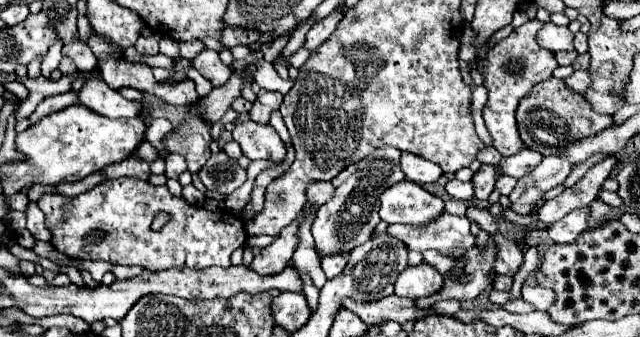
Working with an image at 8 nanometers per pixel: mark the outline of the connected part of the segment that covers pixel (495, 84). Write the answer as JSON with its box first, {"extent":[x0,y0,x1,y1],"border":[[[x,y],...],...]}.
{"extent":[478,19,558,155],"border":[[[532,19],[524,25],[520,25],[506,39],[502,39],[494,47],[490,47],[486,51],[486,57],[482,61],[478,61],[478,71],[482,73],[484,87],[488,89],[488,103],[484,105],[484,121],[494,139],[494,147],[502,155],[516,155],[516,151],[522,149],[522,141],[518,137],[516,119],[514,119],[520,99],[536,83],[550,79],[552,71],[558,67],[554,53],[548,49],[542,49],[536,43],[536,33],[542,29],[542,25],[544,23],[538,19]]]}

